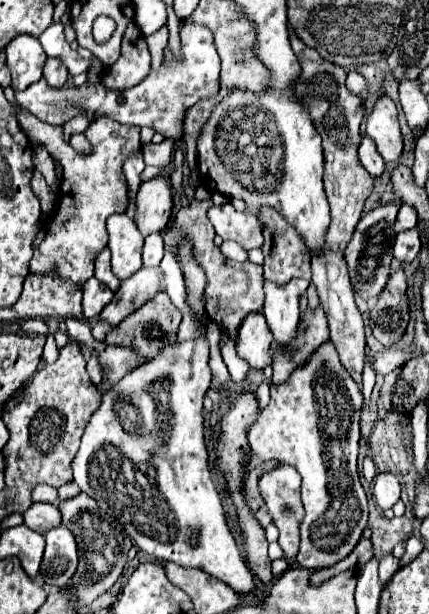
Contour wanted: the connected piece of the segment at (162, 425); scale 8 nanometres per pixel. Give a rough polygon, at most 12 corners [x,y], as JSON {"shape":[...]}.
{"shape":[[204,336],[128,372],[74,482],[142,552],[256,590],[204,444]]}

